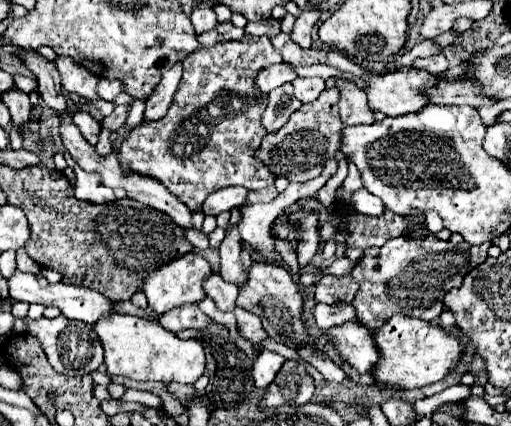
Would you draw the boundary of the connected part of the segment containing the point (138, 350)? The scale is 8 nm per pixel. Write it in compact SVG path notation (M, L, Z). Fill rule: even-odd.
M110 314L94 322L92 330L100 338L104 348L104 364L110 374L128 376L132 380L194 384L204 372L206 364L202 344L198 340L182 340L158 322L140 316Z

